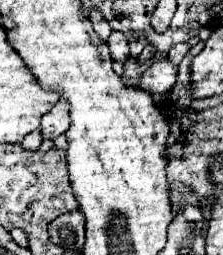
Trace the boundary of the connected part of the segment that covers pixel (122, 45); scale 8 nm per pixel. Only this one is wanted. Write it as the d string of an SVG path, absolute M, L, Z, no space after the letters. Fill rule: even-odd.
M113 30L111 36L107 38L107 46L111 50L111 58L117 62L127 62L129 60L129 44L123 36L123 32Z

